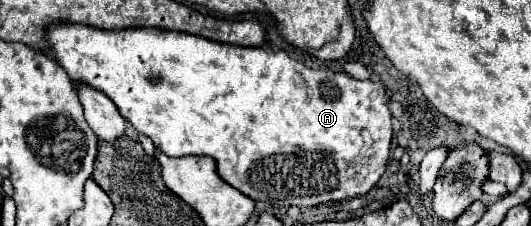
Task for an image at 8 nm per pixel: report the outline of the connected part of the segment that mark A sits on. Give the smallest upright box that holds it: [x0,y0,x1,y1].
[46,21,392,209]

